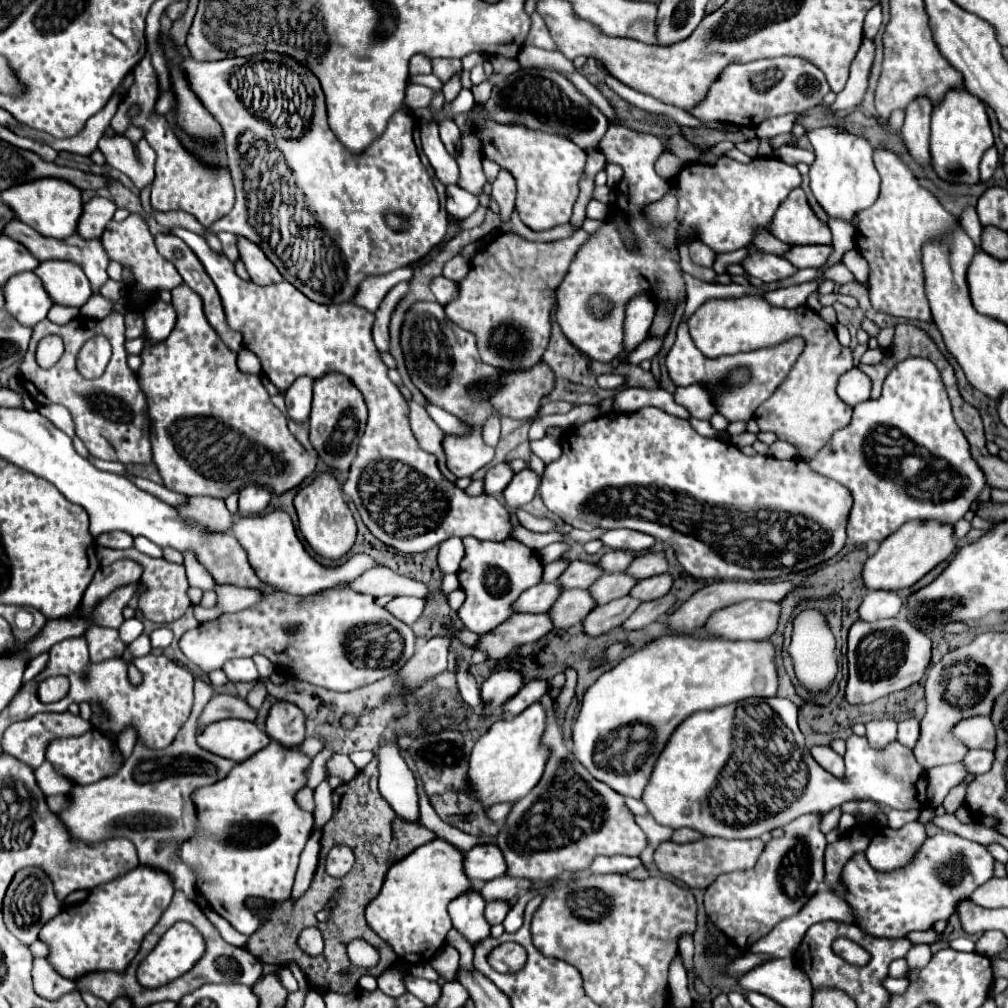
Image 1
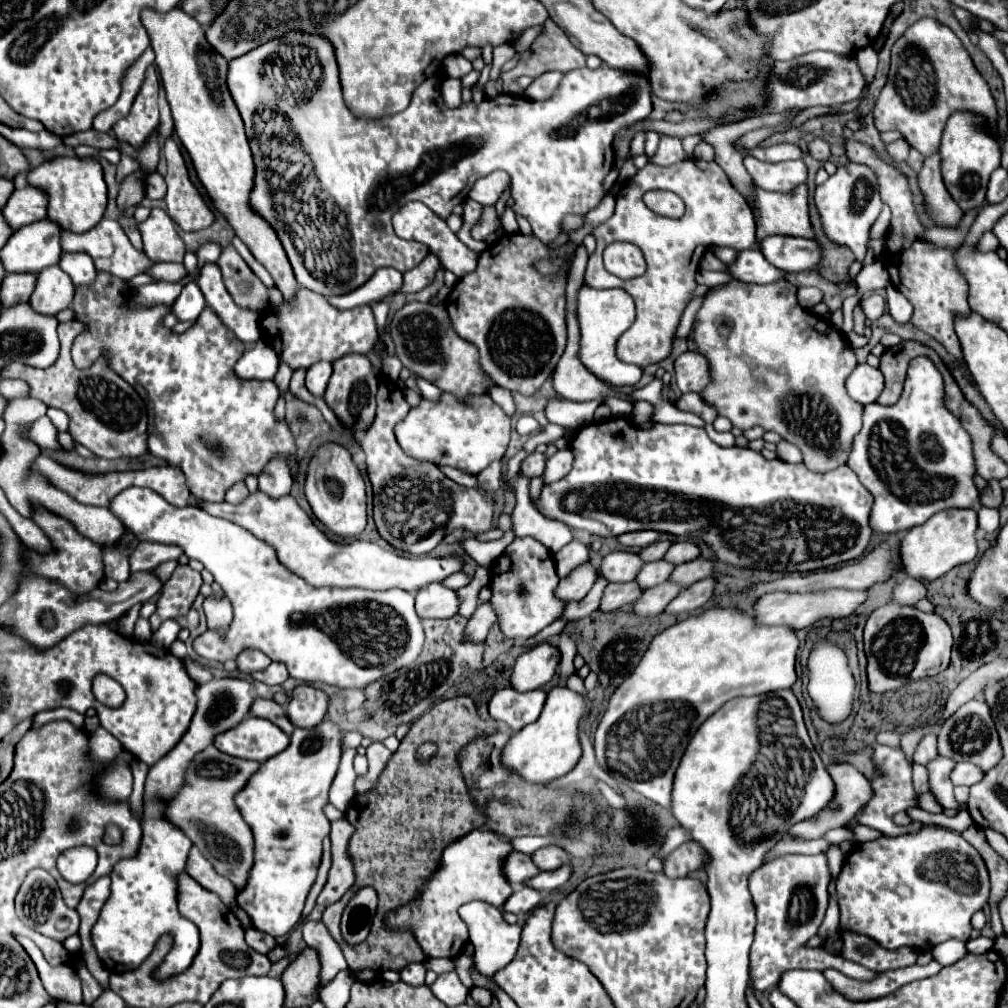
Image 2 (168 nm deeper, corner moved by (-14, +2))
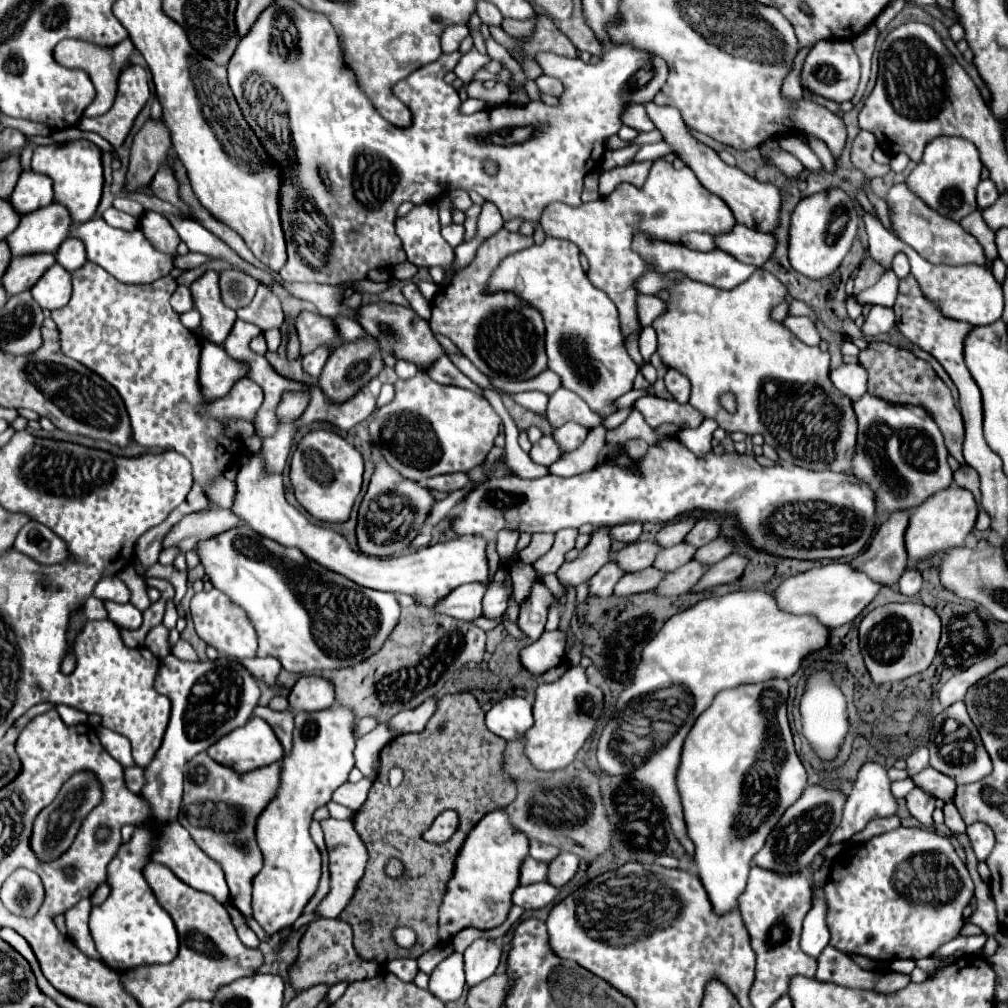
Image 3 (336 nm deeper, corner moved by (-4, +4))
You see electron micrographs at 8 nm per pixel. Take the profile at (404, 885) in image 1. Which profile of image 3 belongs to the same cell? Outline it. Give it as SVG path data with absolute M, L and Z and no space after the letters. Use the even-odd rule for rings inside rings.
M499 810L499 812L489 812L469 834L469 838L465 840L459 856L457 856L457 866L453 872L453 878L449 880L449 890L445 892L443 904L441 904L441 914L439 914L439 936L443 942L447 942L449 938L453 938L459 930L463 928L481 928L481 930L489 930L489 928L497 928L507 920L507 914L513 906L511 902L511 894L515 892L515 888L519 886L519 870L523 860L529 854L529 838L525 832L517 830L511 822L507 812Z

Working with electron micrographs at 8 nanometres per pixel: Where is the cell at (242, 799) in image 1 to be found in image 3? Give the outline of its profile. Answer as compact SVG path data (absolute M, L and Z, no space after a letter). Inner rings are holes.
M335 704L325 710L295 714L293 750L291 756L283 758L277 798L263 810L255 830L265 866L253 880L253 914L269 936L291 928L317 890L321 854L311 840L309 822L313 812L331 800L333 790L347 782L355 766L355 742L355 712L347 706Z

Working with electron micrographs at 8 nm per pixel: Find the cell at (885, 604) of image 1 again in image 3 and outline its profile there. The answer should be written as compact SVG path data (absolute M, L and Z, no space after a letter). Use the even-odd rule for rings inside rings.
M905 570L903 576L899 578L899 588L901 588L901 594L905 596L919 594L921 586L923 586L923 578L919 570Z

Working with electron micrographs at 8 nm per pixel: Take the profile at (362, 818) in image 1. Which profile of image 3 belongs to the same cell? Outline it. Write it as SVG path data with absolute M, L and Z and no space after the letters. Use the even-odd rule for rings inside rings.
M463 692L443 696L425 730L401 734L381 750L377 780L369 790L365 806L355 814L357 832L365 846L369 846L369 866L353 902L341 912L341 918L353 926L355 950L361 958L387 964L393 958L419 958L437 944L439 906L467 834L485 814L507 808L517 798L517 782L503 770L505 744L503 738L489 734L485 712L477 698ZM441 724L445 724L443 732L439 732ZM391 768L403 770L403 782L397 788L389 786ZM409 786L419 792L415 808L407 808L401 800L401 792ZM443 810L455 810L459 814L459 828L447 842L429 844L421 834L431 828ZM389 858L399 858L405 864L405 874L397 880L383 872ZM397 926L409 926L417 932L419 938L413 948L405 950L395 944L393 930Z

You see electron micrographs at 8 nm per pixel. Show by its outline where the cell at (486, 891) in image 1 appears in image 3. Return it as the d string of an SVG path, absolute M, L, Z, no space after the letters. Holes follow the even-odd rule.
M561 852L549 864L549 878L547 878L547 882L551 882L553 886L561 888L577 874L577 868L579 868L579 858L575 854L571 854L571 852Z

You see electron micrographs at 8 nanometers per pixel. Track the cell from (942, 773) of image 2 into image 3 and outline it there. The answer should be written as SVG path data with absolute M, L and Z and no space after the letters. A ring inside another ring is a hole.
M911 790L907 800L907 808L913 818L917 818L925 828L933 826L933 810L935 810L935 798L929 798L929 794L921 794L921 790Z

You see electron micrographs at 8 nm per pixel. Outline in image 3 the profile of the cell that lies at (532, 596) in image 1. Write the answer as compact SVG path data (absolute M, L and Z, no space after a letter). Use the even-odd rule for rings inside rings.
M597 528L591 534L591 542L579 552L577 560L563 562L563 566L557 570L557 578L561 584L573 584L579 586L581 582L591 580L593 574L605 562L611 560L611 534L609 528Z

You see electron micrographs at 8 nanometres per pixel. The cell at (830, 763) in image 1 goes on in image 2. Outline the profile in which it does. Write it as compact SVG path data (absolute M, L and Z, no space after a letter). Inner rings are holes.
M839 762L831 764L829 768L831 778L837 784L837 796L835 800L825 808L825 812L819 812L813 822L799 822L795 824L789 834L799 838L821 838L827 830L847 826L861 804L873 798L871 780L865 778L855 766Z

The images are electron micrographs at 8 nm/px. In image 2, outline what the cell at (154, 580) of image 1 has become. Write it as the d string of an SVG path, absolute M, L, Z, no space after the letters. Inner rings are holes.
M179 564L171 578L163 584L161 596L157 600L157 610L149 618L153 630L157 630L159 624L167 618L185 616L191 610L201 584L203 580L199 572L195 572L189 564Z

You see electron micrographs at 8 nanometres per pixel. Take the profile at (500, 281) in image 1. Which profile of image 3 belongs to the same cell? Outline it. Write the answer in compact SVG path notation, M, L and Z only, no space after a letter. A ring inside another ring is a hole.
M501 228L477 248L473 262L467 268L459 270L451 284L445 286L441 294L437 292L431 302L431 330L451 338L451 342L461 350L461 354L467 356L483 374L509 382L529 380L547 370L545 326L541 314L533 312L527 304L523 306L521 298L509 292L485 294L485 286L501 258L529 248L531 244L531 236L523 236L521 232L507 232L505 228Z

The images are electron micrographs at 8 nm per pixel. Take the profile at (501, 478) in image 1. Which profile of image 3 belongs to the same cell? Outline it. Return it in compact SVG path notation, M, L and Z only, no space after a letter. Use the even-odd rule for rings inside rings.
M549 434L549 436L543 436L539 442L533 444L529 456L533 458L533 462L537 464L543 464L543 466L551 466L553 462L557 462L561 458L561 446L555 442L555 438Z

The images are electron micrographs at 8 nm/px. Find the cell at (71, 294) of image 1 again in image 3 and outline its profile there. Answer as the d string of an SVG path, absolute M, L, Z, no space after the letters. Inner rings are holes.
M67 238L59 246L55 258L57 258L57 262L61 266L65 266L65 270L75 272L87 262L87 252L85 252L85 246L83 246L83 242L79 238Z

